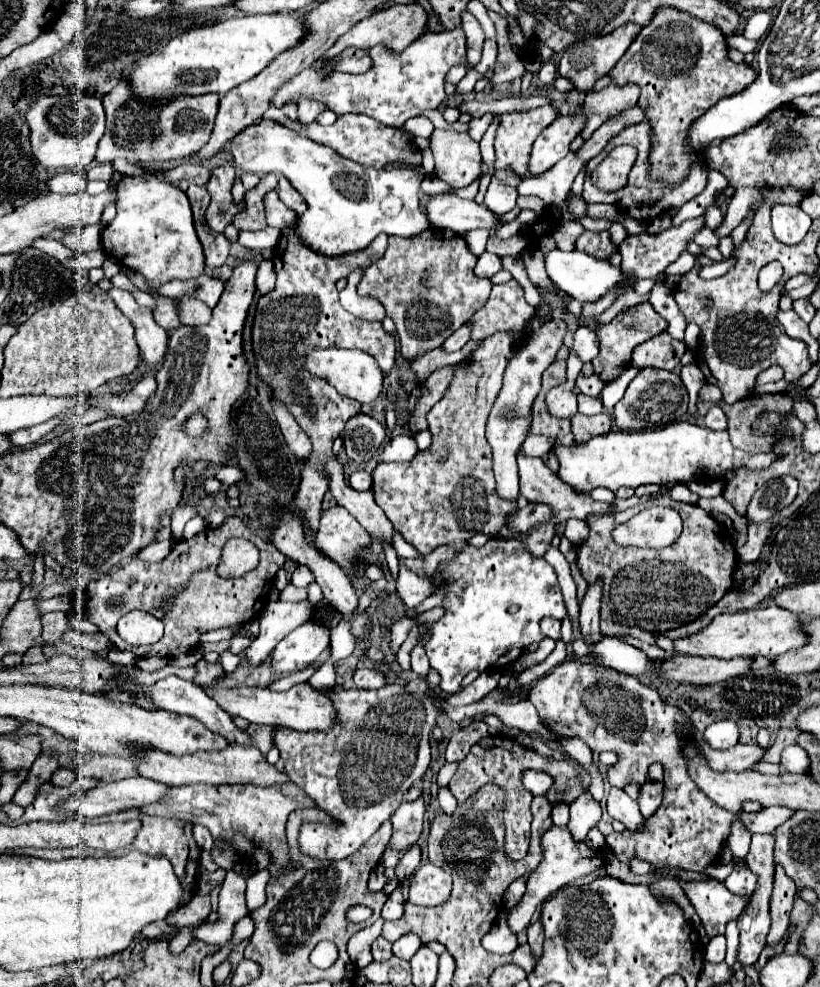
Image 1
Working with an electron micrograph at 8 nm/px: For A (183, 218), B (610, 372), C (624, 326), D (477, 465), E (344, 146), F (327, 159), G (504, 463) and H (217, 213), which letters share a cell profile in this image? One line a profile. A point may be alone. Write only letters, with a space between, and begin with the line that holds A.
A
B C
D
E
F
G
H

